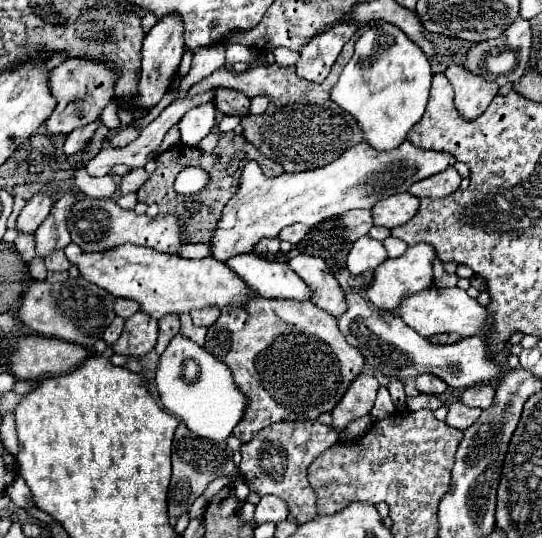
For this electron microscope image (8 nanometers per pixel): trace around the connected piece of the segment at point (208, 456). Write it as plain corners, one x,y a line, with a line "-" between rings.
181,422
173,440
173,478
169,486
169,516
187,514
191,504
205,492
207,484
219,476
229,474
233,468
235,468
233,450
229,450
225,442
203,440

